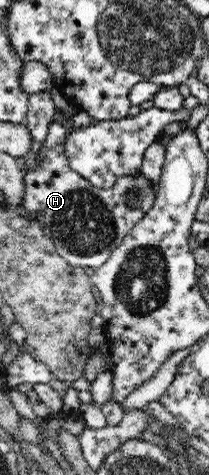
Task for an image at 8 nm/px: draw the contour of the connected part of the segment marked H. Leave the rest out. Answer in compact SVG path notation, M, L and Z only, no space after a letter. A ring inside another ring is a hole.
M58 121L49 124L45 143L38 149L39 165L24 171L25 197L21 212L30 220L39 222L59 255L73 267L96 269L109 259L135 224L151 210L157 199L158 186L151 184L140 172L136 172L135 176L117 178L116 185L106 191L91 186L69 166L63 146L67 134ZM128 191L137 191L139 194L139 203L133 209L128 205Z

